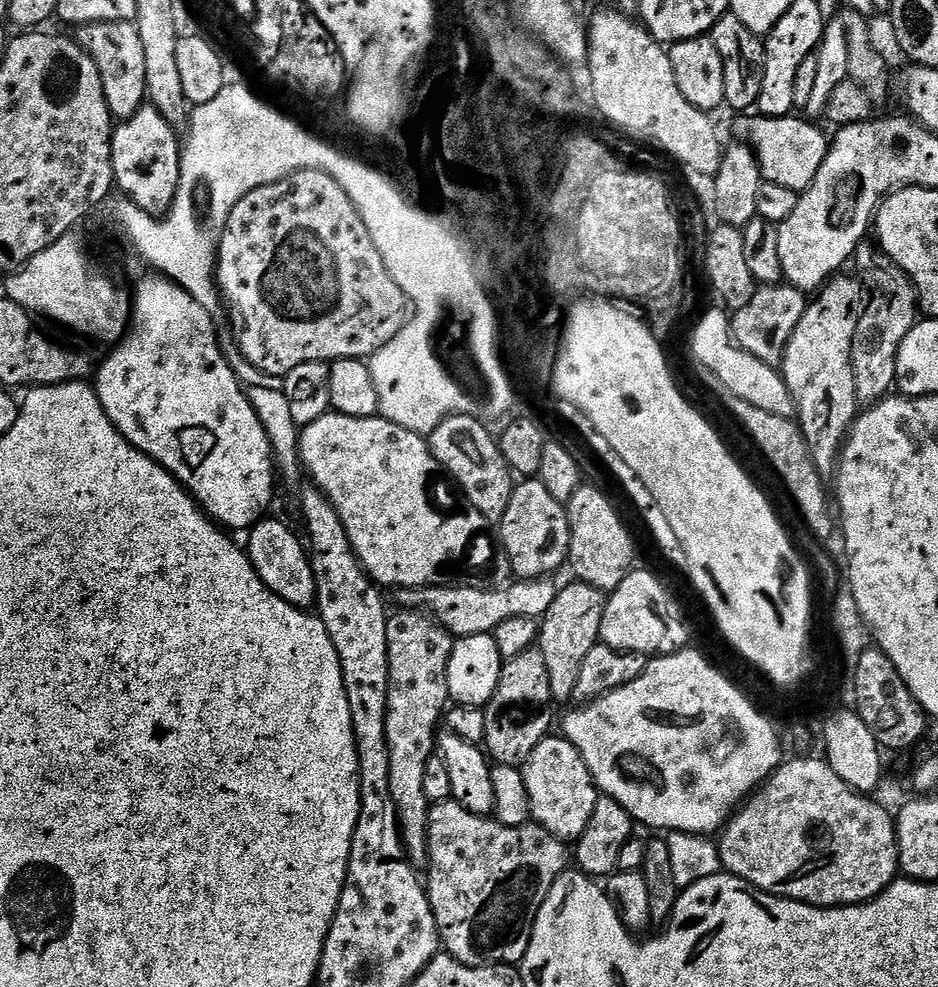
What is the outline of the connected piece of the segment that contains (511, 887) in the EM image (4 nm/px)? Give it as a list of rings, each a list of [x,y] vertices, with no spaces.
[[[453,799],[443,800],[431,805],[428,809],[428,867],[426,869],[428,880],[426,876],[426,891],[434,914],[434,922],[440,931],[440,943],[443,951],[471,968],[485,968],[495,964],[519,965],[530,946],[530,938],[532,937],[538,910],[542,906],[542,902],[546,902],[556,879],[564,875],[569,864],[569,845],[565,841],[551,836],[541,824],[529,822],[522,826],[502,826],[495,818],[470,814],[470,810],[466,810],[457,800]]]

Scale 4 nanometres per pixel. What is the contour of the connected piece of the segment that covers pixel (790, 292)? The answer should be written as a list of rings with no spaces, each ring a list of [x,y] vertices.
[[[789,284],[782,286],[764,286],[756,289],[750,302],[737,309],[733,313],[730,323],[730,336],[737,347],[760,360],[768,360],[769,363],[777,363],[783,355],[783,350],[788,344],[790,334],[801,321],[802,314],[808,305],[808,298]]]

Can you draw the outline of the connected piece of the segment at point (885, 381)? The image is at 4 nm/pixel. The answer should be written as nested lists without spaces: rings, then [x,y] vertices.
[[[872,242],[859,244],[854,257],[855,275],[864,285],[866,299],[858,318],[858,330],[852,339],[852,369],[856,398],[861,405],[872,406],[893,391],[896,359],[900,343],[918,323],[918,293],[914,281],[896,262]]]

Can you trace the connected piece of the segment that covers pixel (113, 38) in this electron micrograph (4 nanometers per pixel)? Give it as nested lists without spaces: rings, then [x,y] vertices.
[[[127,20],[86,24],[75,29],[74,39],[88,52],[98,68],[102,90],[117,121],[129,120],[139,108],[145,107],[148,87],[146,86],[146,54],[142,51],[142,38],[135,23]]]

